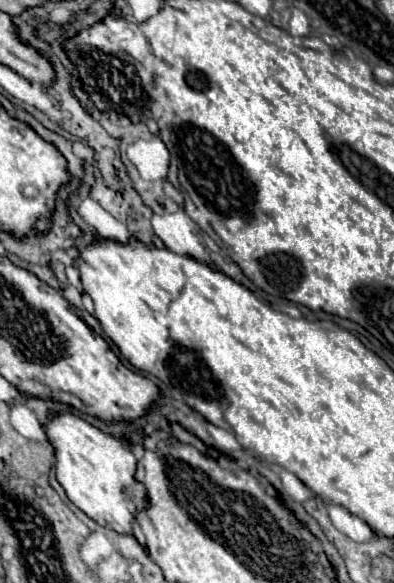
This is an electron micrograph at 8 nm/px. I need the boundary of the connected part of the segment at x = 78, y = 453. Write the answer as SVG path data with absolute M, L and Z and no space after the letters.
M69 412L55 416L45 426L45 432L55 448L57 480L65 488L69 500L99 526L119 534L133 534L135 514L149 508L147 490L135 480L135 454L119 440L103 434Z

